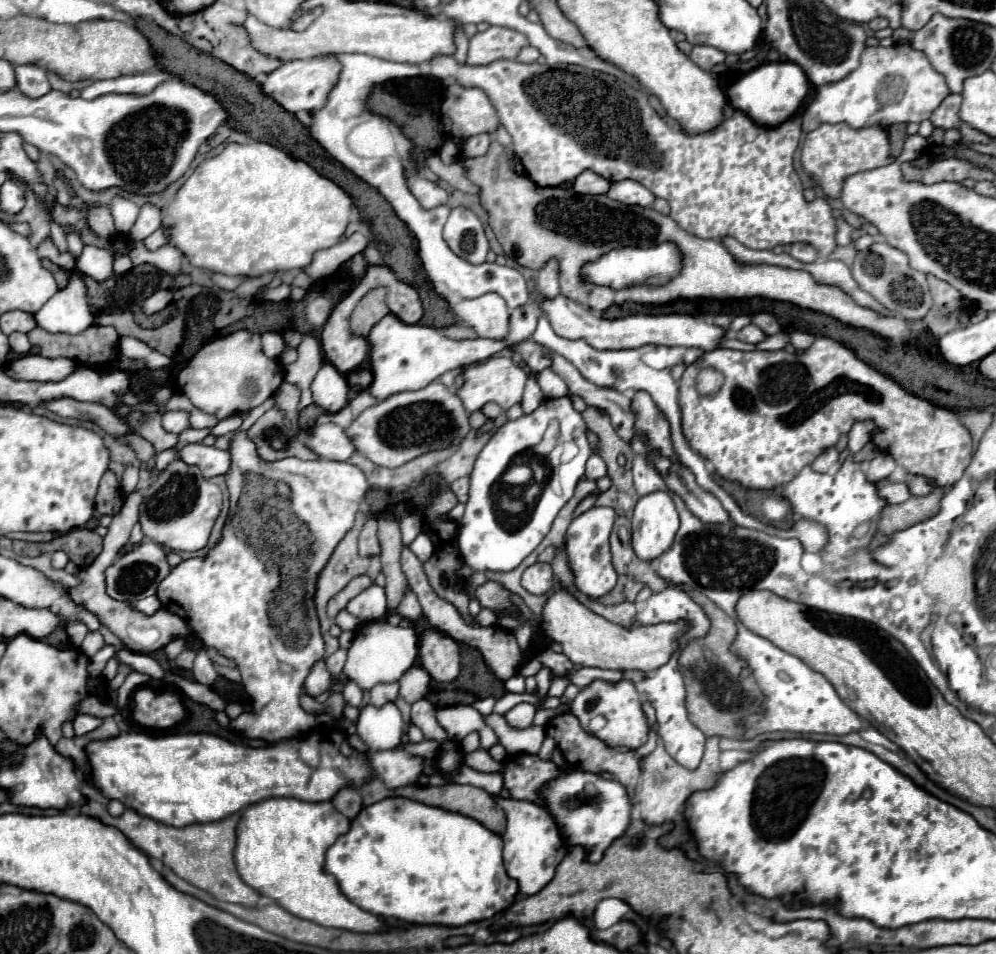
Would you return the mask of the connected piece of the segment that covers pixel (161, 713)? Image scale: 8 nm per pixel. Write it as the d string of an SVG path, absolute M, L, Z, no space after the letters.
M138 689L134 693L134 721L150 729L170 729L184 719L184 707L174 693Z

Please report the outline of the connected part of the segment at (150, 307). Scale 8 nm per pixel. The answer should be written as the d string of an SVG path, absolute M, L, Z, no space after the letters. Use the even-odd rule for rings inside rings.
M160 289L158 293L150 295L150 297L142 303L142 311L144 311L146 315L158 313L158 311L162 311L170 301L172 301L172 291L170 291L170 289Z

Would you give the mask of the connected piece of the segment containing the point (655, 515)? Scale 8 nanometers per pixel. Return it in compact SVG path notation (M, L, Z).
M656 491L640 497L632 519L632 545L636 555L652 561L666 553L678 527L678 511L668 493Z

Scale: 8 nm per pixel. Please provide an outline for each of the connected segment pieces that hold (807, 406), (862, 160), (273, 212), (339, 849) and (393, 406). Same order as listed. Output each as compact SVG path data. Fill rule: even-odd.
M816 337L812 347L804 353L790 353L784 349L714 349L686 367L680 379L680 409L682 431L690 447L700 457L714 463L718 475L750 489L774 489L790 483L802 467L814 463L824 449L836 445L838 437L850 431L852 421L860 419L872 419L878 425L880 431L872 435L872 441L882 453L892 455L894 461L912 475L934 477L942 487L956 483L972 459L972 437L954 411L936 407L930 401L906 393L898 383L884 377L860 361L850 349L828 337ZM704 367L724 373L724 383L714 395L700 395L696 389L696 377Z
M820 125L818 129L806 135L802 145L802 167L804 171L820 185L826 197L840 197L844 179L860 173L870 171L882 165L892 163L894 157L890 155L890 141L888 133L880 125L868 125L862 129L850 129L850 125Z
M254 141L252 145L228 143L220 155L210 157L210 159L204 159L204 161L194 169L194 173L184 181L184 185L176 191L174 201L164 209L162 225L168 227L168 245L174 245L176 249L180 249L180 251L188 257L188 261L190 261L194 267L200 267L200 269L206 269L206 271L212 271L212 273L224 273L224 275L258 277L258 275L264 275L264 273L270 273L270 271L302 269L302 267L306 267L306 265L312 261L314 251L318 251L318 249L328 249L328 247L336 245L336 243L342 239L344 231L346 231L346 225L348 225L350 215L352 215L352 207L354 207L354 205L352 205L352 199L350 199L336 183L332 183L330 179L318 175L308 163L292 159L292 157L286 155L282 149L278 149L278 147L274 147L274 145L268 145L268 143L262 143L262 141Z
M388 797L364 807L350 831L326 851L324 871L334 875L340 891L360 909L410 925L460 927L492 919L506 911L518 893L518 883L506 875L502 863L502 837L478 821L440 807L430 807L404 797Z
M432 381L418 391L396 393L374 407L368 407L348 429L348 437L354 441L358 453L382 467L400 467L422 453L456 447L472 431L470 413L466 413L456 389Z

